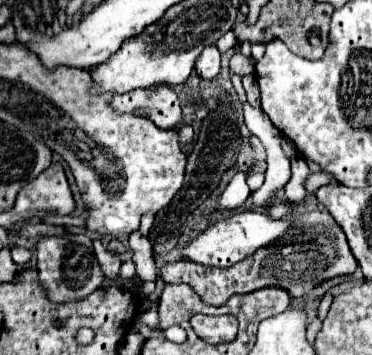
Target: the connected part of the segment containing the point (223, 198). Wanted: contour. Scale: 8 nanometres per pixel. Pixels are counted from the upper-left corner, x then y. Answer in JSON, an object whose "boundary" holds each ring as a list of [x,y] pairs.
{"boundary":[[[245,171],[235,173],[235,177],[227,183],[227,187],[223,189],[223,193],[217,199],[217,211],[239,209],[249,199],[249,187],[247,187],[245,177],[247,177]]]}

